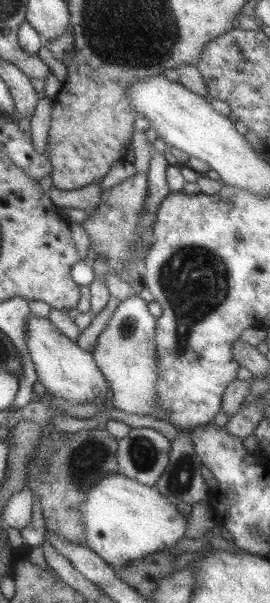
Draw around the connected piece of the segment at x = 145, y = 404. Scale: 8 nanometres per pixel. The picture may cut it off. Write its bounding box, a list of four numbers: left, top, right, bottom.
[91,294,170,424]

